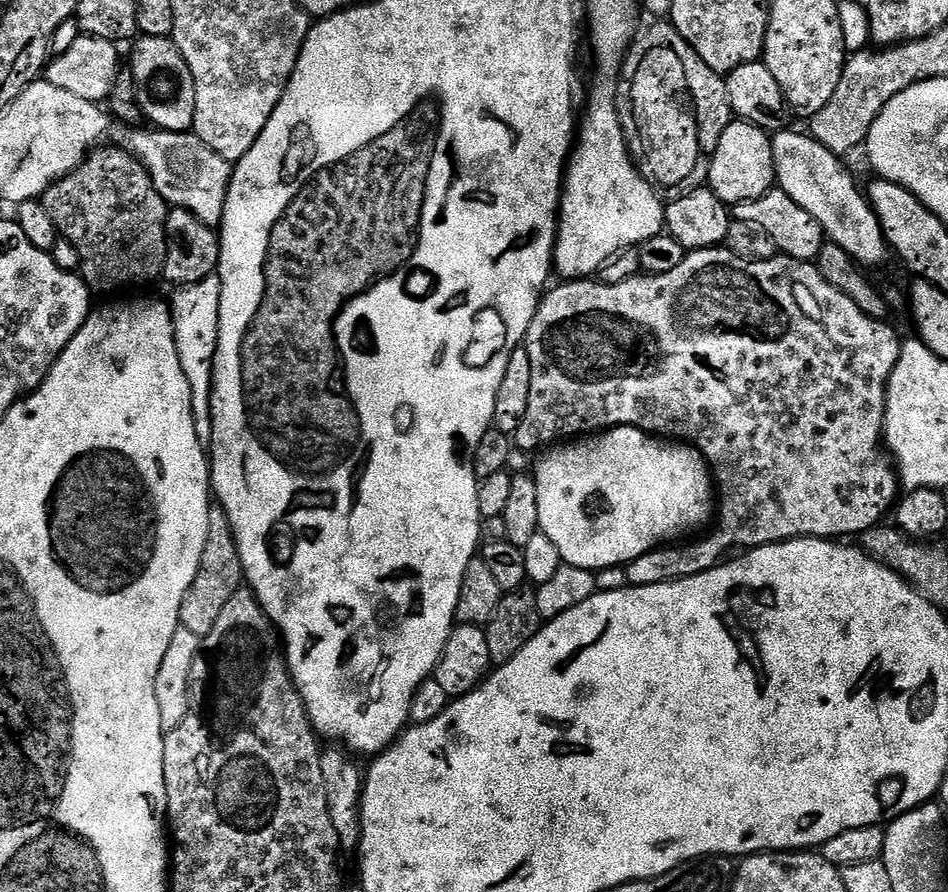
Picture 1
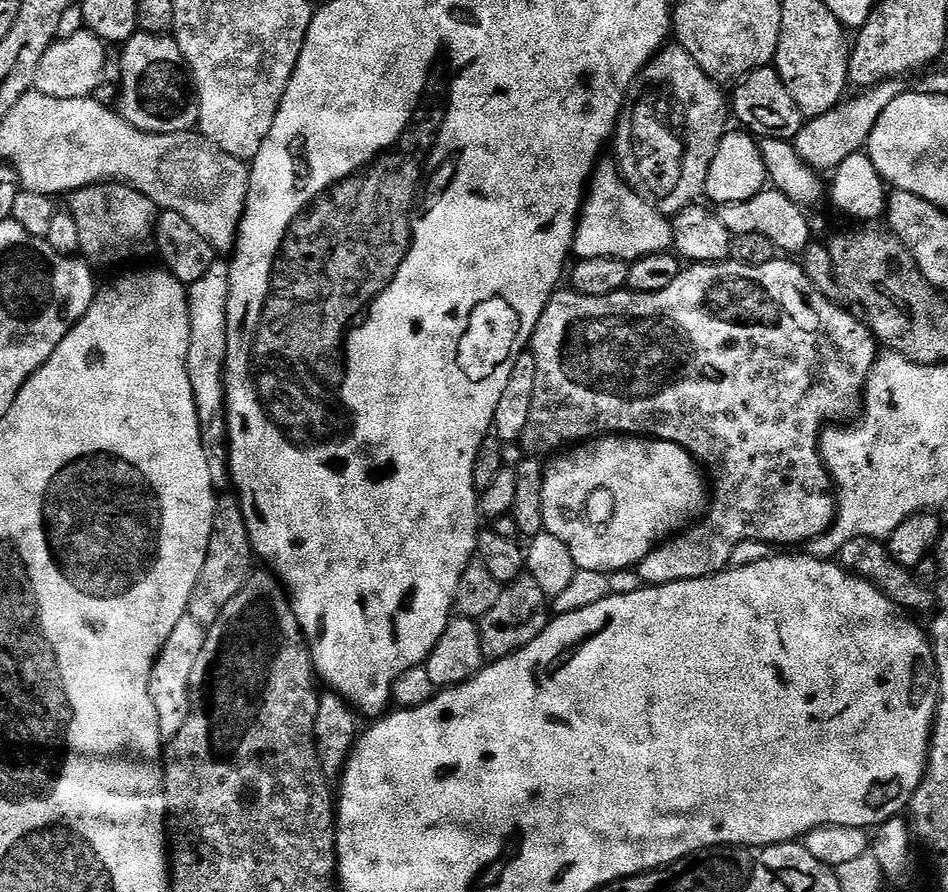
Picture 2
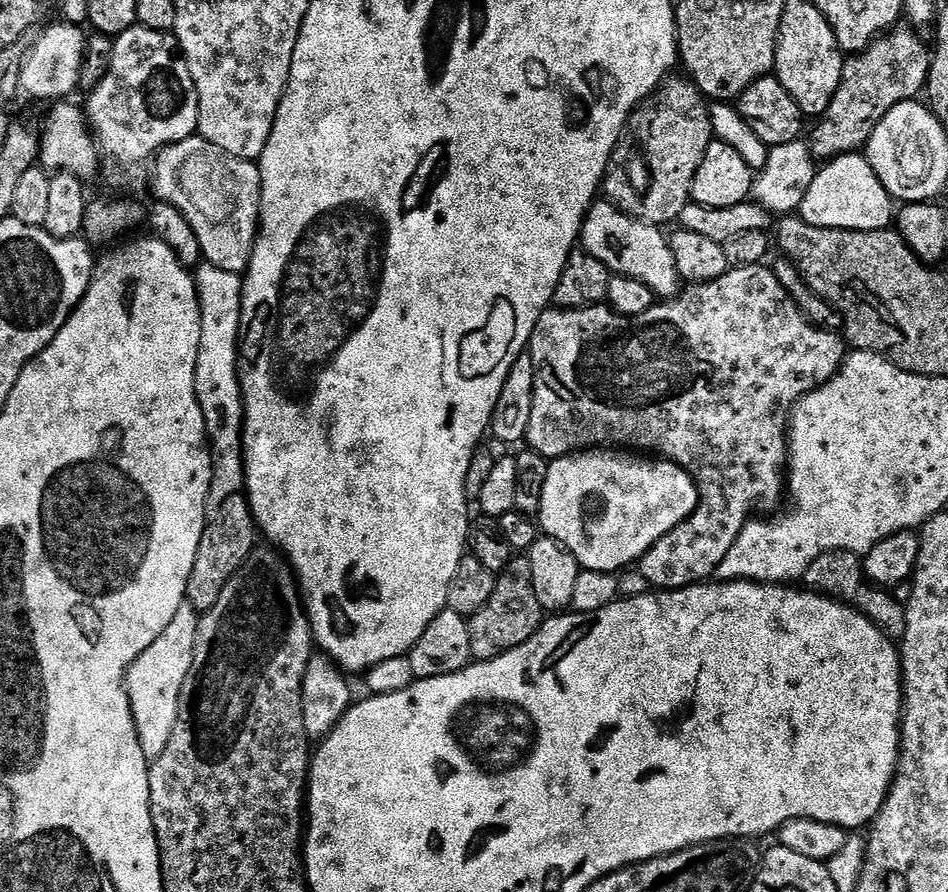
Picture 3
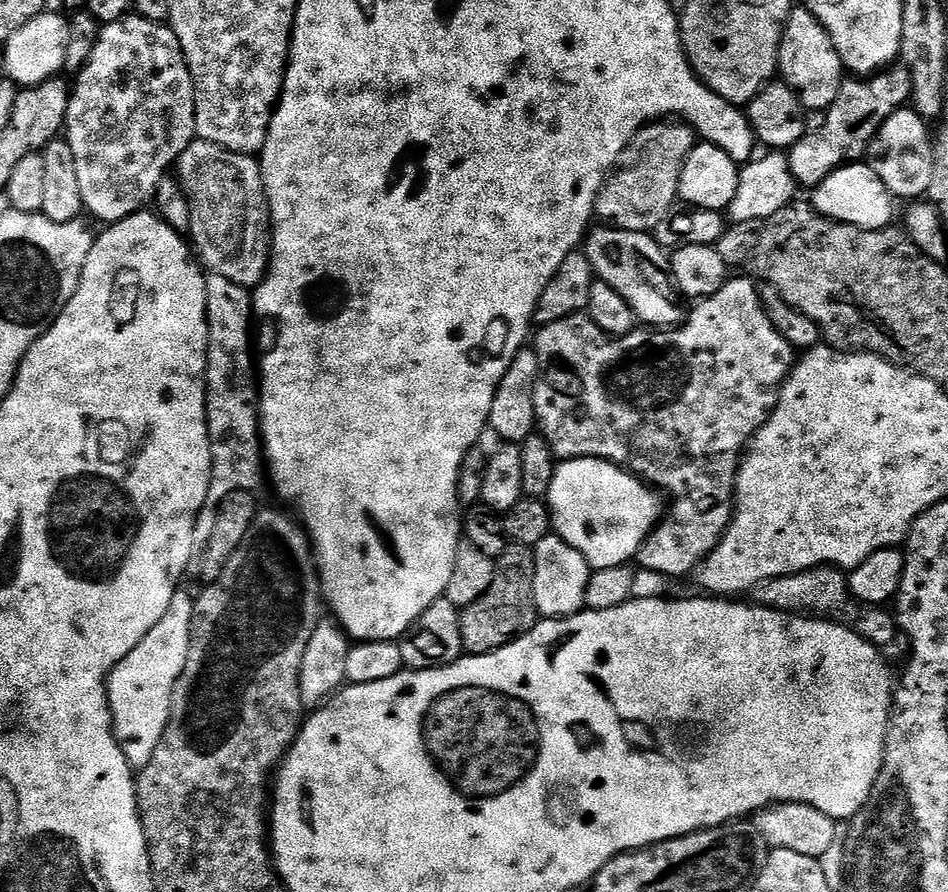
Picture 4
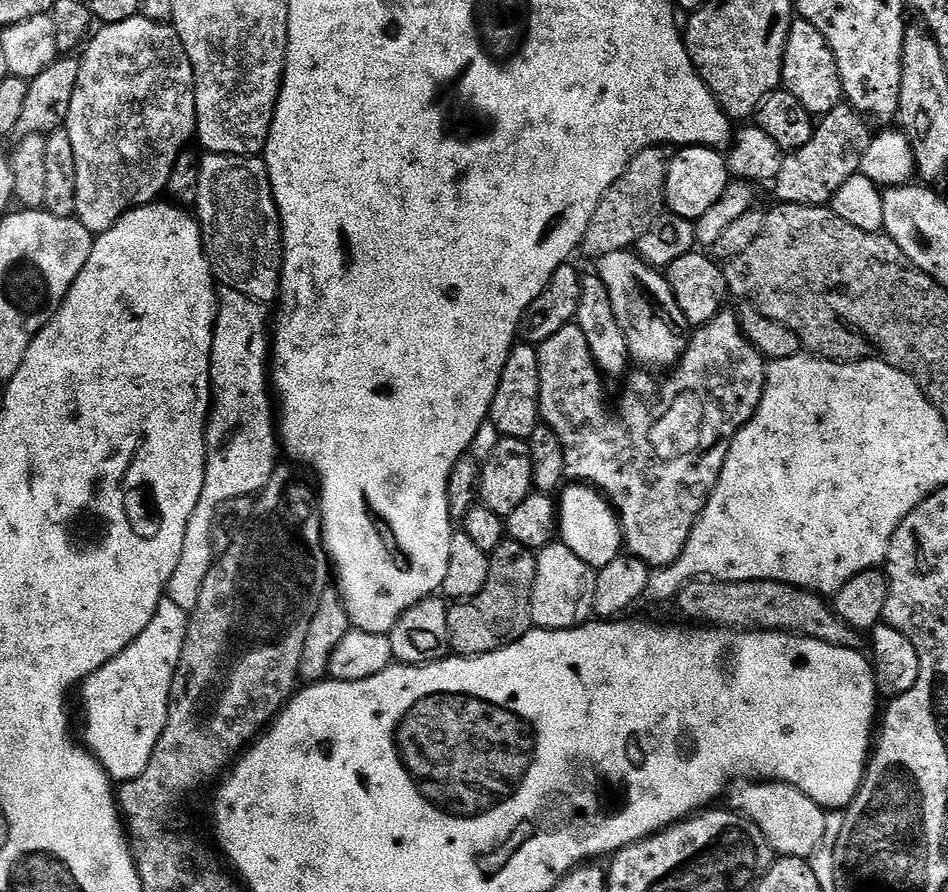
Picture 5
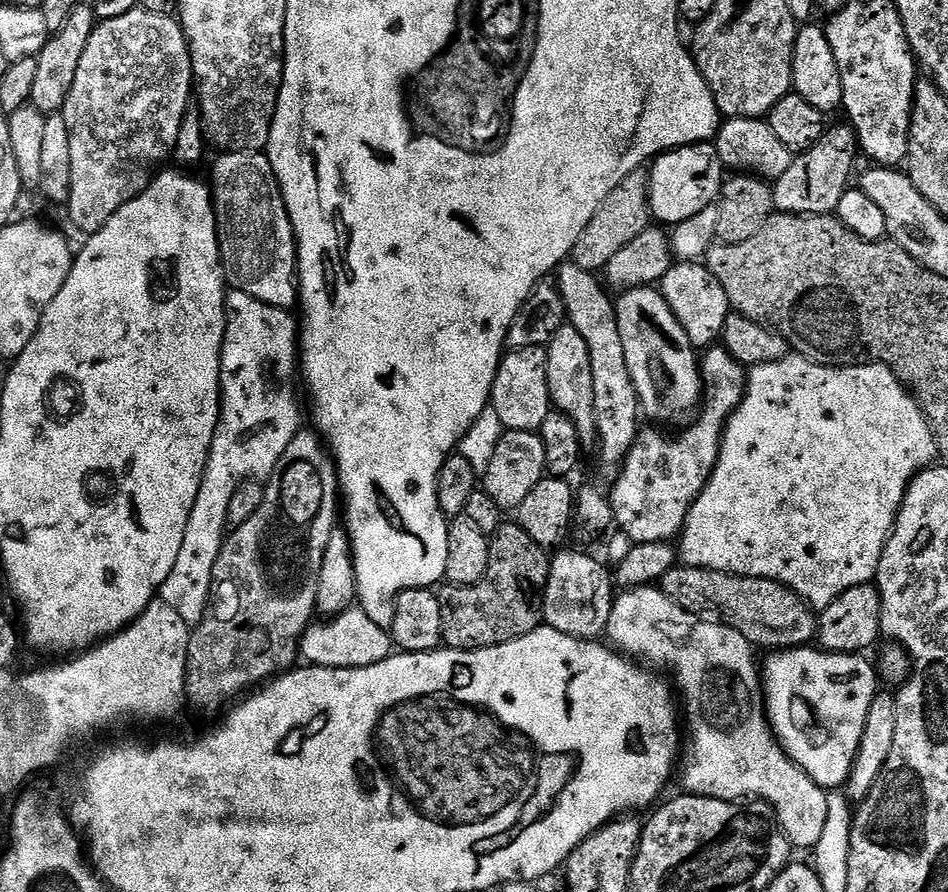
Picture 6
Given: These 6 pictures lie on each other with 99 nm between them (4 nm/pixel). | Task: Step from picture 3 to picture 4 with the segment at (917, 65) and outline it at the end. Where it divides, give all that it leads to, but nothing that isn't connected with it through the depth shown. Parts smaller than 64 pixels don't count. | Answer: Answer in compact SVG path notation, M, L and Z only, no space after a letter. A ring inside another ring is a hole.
M892 66L882 72L877 72L874 76L867 78L848 78L841 83L836 100L823 113L824 121L820 124L820 129L816 133L805 135L793 146L788 154L789 170L797 185L808 187L808 190L815 189L817 184L835 172L836 169L844 167L846 164L860 162L865 159L866 153L871 149L872 139L880 133L880 127L884 125L894 113L900 111L911 101L912 82L911 74L904 66Z

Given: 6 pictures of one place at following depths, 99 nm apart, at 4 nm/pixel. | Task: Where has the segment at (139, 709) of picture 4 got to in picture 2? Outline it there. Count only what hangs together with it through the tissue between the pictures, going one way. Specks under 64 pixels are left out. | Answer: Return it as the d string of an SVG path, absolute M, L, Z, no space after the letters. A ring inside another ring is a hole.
M185 614L178 622L178 626L174 626L170 638L166 638L164 648L152 668L148 689L150 698L154 702L154 710L158 714L161 741L167 742L174 739L178 730L182 730L182 725L186 722L190 710L188 693L190 674L194 670L194 662L198 662L198 654L202 654L205 631L205 625L194 622L194 618Z

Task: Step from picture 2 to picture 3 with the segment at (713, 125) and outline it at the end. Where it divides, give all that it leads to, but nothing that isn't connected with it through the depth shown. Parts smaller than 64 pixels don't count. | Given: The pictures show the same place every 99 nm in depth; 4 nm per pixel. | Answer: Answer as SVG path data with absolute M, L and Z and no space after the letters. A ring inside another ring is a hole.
M669 78L633 112L632 117L640 120L640 134L646 142L648 138L648 152L650 162L630 162L626 166L608 166L608 172L604 176L602 192L611 203L615 204L621 212L640 220L643 224L665 226L671 222L679 221L684 207L692 200L692 179L698 174L698 166L702 166L702 158L706 150L714 143L714 133L710 119L710 108L706 98L700 93L699 88L691 79L675 80ZM614 170L644 170L646 172L646 186L638 188L634 180L618 180Z

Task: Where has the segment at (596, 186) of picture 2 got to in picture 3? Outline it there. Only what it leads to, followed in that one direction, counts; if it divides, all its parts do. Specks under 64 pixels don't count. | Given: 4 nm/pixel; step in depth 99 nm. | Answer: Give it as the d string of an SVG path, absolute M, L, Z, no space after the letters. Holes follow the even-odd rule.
M611 202L600 203L593 203L584 219L583 251L598 258L598 262L608 267L609 273L629 276L631 280L641 280L657 297L671 298L677 295L682 281L676 272L669 237L663 236L660 233L663 231L657 225L643 224L640 220L621 212Z

